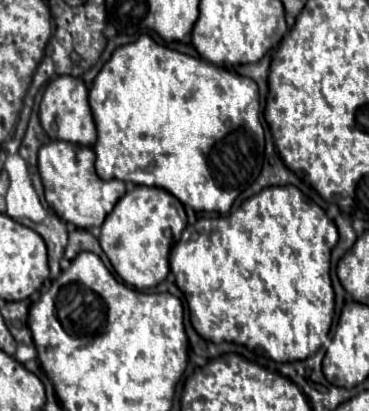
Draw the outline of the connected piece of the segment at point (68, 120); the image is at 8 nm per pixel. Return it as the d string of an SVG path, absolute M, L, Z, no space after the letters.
M61 75L55 77L41 99L39 105L39 119L43 129L47 131L47 135L51 139L59 139L59 141L69 141L69 143L79 143L85 147L93 147L97 141L97 131L95 131L95 123L93 123L93 115L87 103L87 87L81 79L75 79L71 75Z

